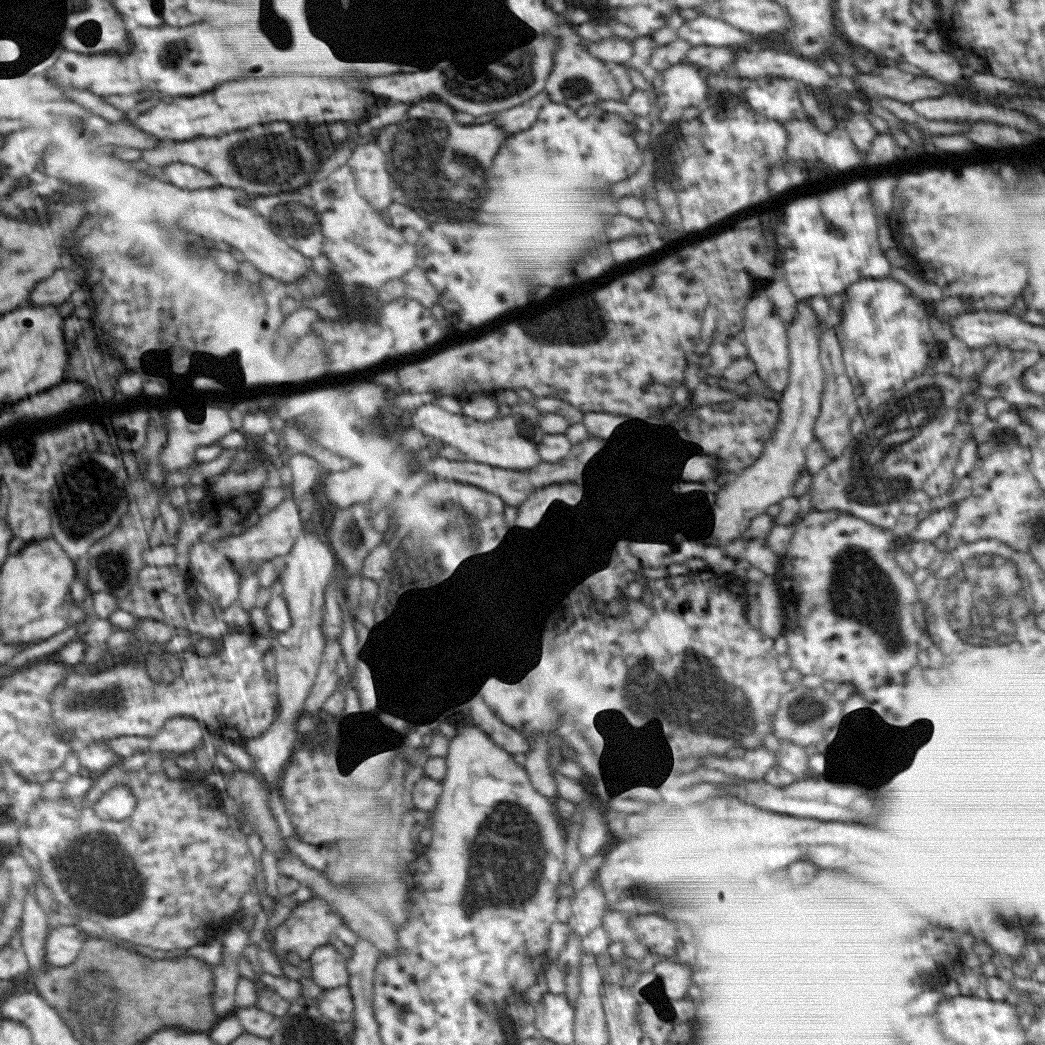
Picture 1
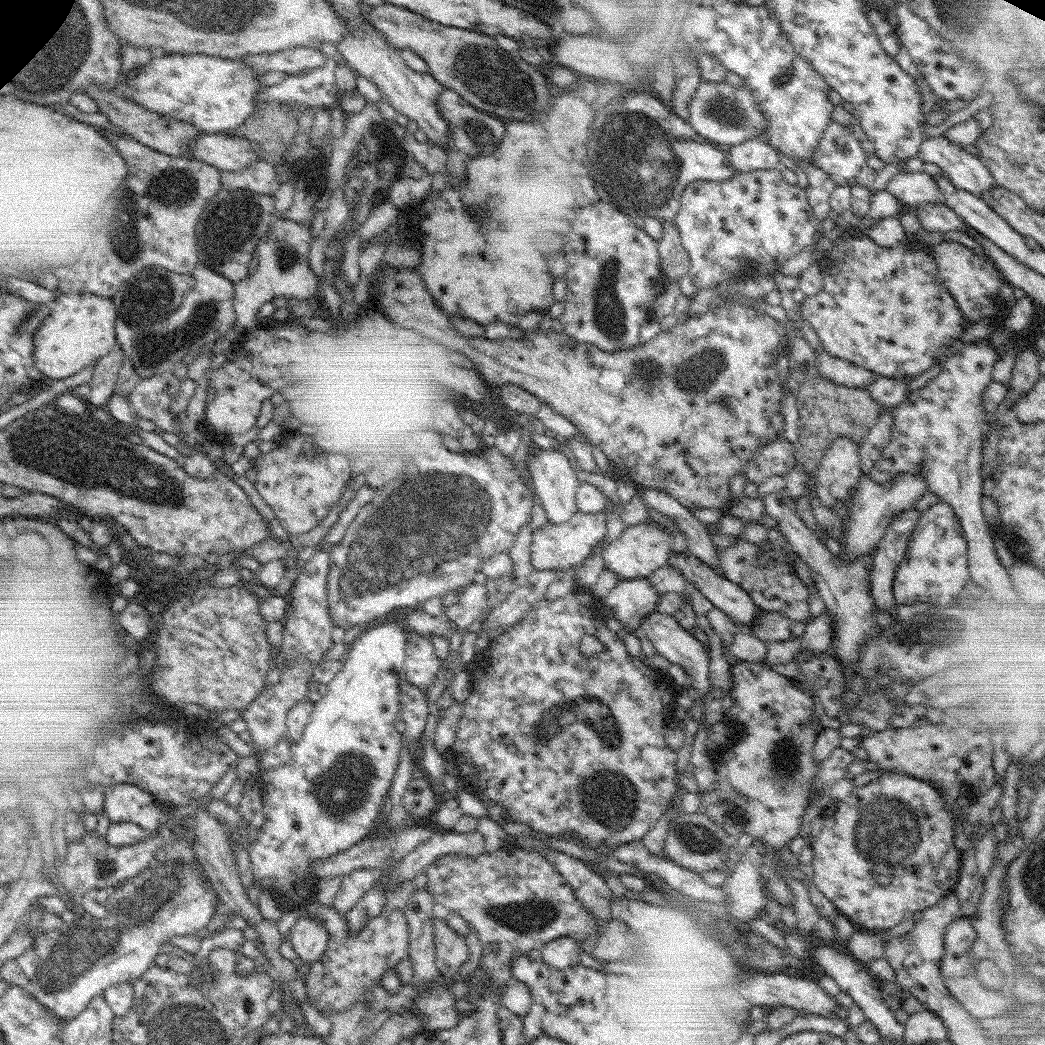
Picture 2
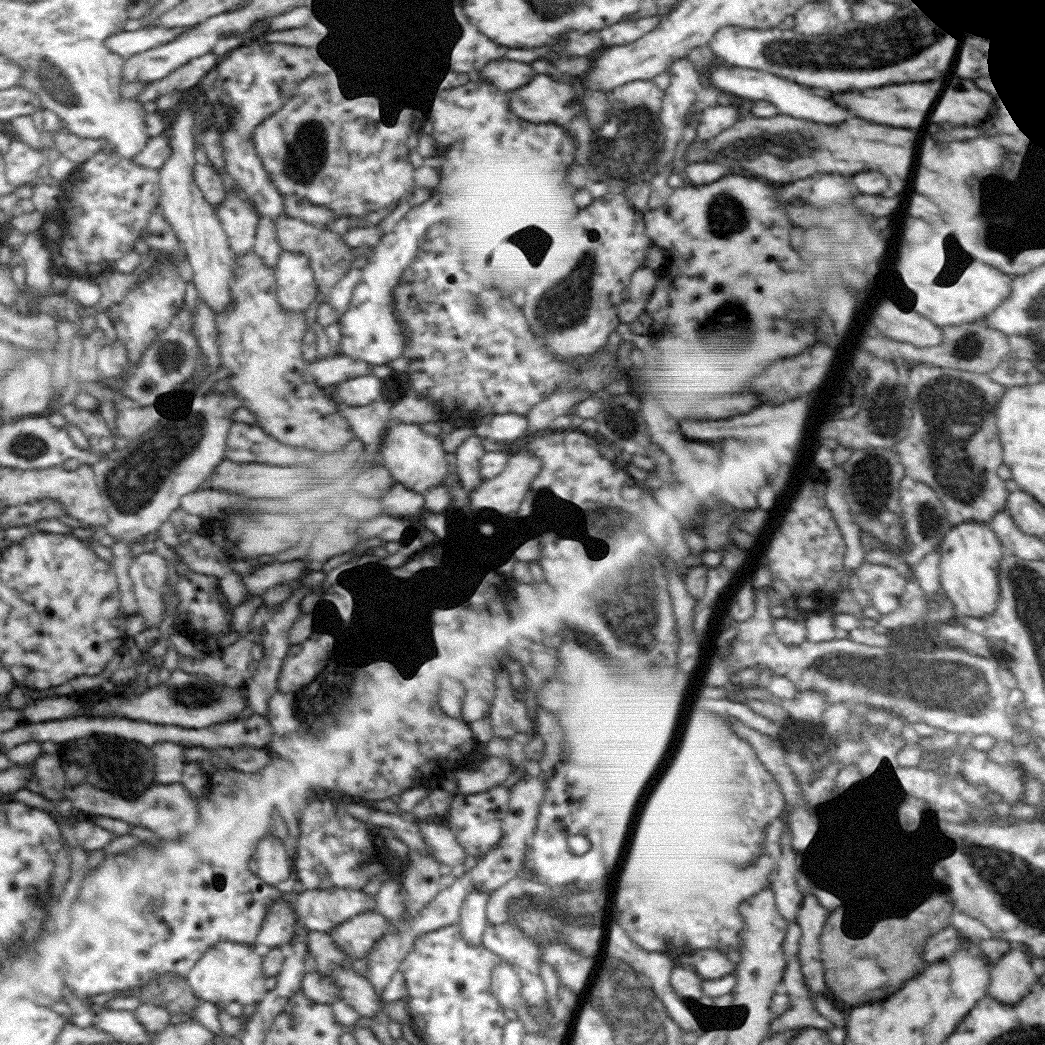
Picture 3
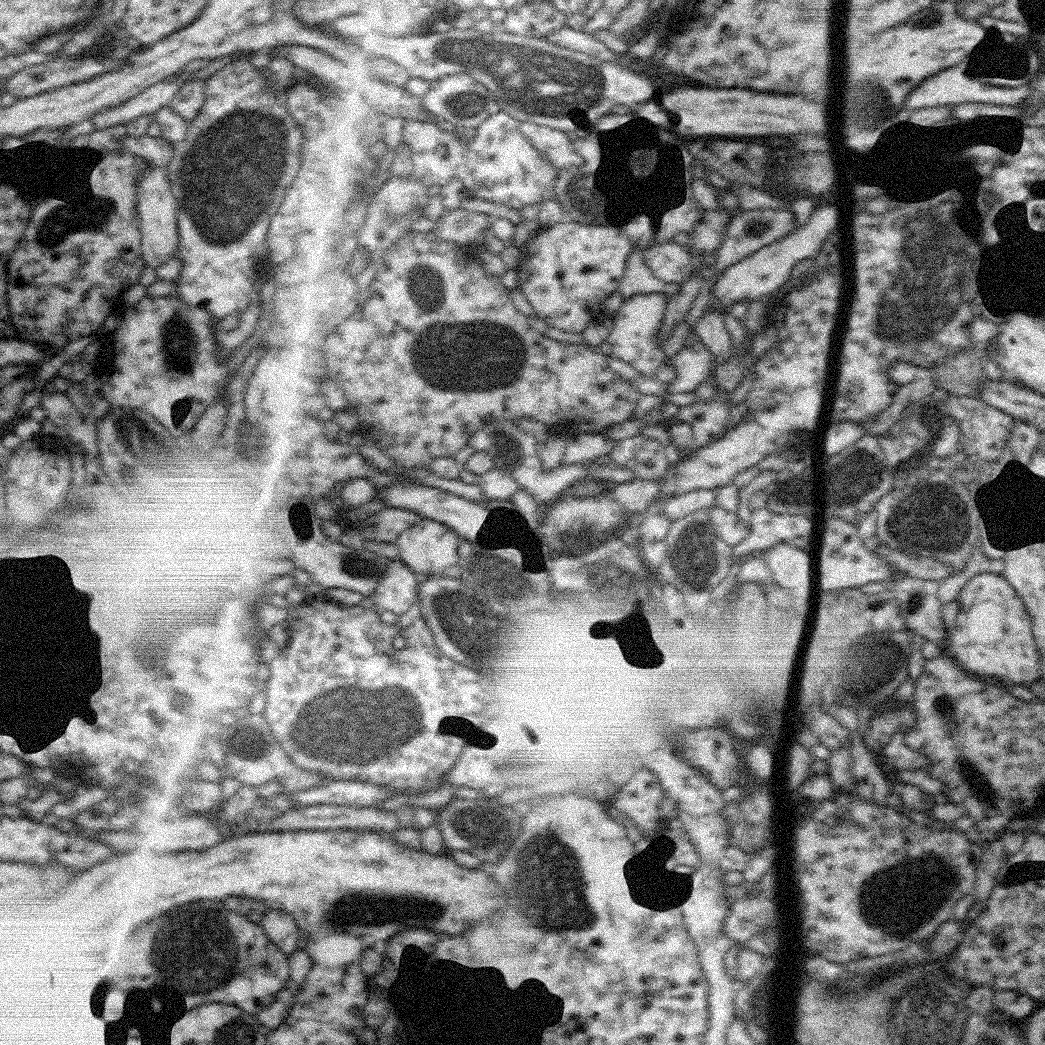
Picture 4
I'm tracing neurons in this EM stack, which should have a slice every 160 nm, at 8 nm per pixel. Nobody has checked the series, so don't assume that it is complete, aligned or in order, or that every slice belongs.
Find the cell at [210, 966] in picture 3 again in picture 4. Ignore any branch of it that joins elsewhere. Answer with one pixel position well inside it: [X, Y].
[211, 1039]

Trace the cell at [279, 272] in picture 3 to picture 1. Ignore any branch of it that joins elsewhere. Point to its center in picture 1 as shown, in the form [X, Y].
[765, 334]

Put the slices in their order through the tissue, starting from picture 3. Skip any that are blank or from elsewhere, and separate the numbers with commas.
3, 2, 1, 4

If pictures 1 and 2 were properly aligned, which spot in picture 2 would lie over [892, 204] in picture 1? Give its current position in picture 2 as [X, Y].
[998, 464]

